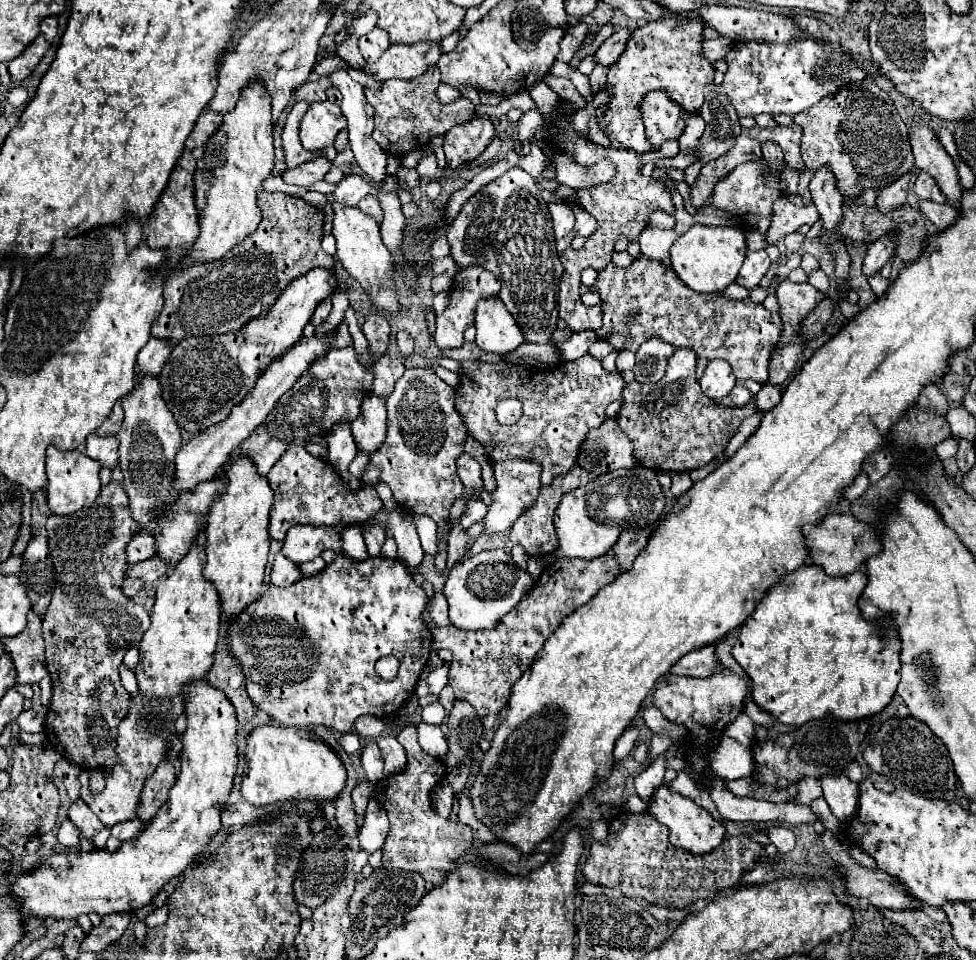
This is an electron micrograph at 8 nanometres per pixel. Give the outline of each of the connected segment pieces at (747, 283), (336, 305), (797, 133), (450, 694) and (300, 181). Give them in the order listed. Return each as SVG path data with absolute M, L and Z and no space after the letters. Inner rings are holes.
M764 250L748 252L746 262L744 262L736 282L748 290L754 290L760 284L760 280L764 278L764 274L768 272L768 268L770 268L770 258Z
M350 285L346 286L343 289L343 292L338 292L332 295L332 310L326 322L323 323L323 326L316 328L315 335L317 337L324 337L327 332L337 327L341 320L344 320L345 312L349 305L349 300L347 299L349 289Z
M792 124L792 126L776 126L770 130L772 140L782 148L784 152L784 162L790 168L804 168L804 162L800 158L800 138L802 138L802 128Z
M446 684L444 686L444 690L440 692L440 696L438 696L438 702L446 708L446 712L450 712L452 710L452 706L454 706L454 690L452 690L452 686L450 684Z
M314 158L310 162L300 164L294 170L284 170L282 178L284 178L286 184L296 184L296 186L310 188L312 184L324 180L324 176L330 168L332 168L332 162L328 158Z

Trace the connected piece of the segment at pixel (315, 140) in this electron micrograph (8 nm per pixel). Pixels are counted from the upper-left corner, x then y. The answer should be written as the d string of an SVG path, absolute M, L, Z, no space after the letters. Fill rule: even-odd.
M328 100L312 102L300 122L300 142L308 152L320 154L324 148L332 146L342 128L346 128L346 118L342 118L338 104Z

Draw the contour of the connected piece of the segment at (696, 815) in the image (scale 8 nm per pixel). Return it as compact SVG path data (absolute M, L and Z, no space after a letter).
M660 784L652 798L650 798L650 808L648 812L660 820L662 824L668 826L670 830L670 842L676 846L676 848L684 848L684 850L690 850L694 854L706 854L710 850L714 850L716 846L720 846L720 842L724 840L724 826L720 822L716 822L708 810L704 810L702 806L698 806L694 800L674 792L670 788L670 784Z

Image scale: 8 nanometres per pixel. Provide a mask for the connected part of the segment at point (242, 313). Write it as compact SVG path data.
M258 192L258 206L262 210L262 220L258 228L246 236L244 242L234 246L226 256L210 264L194 264L178 272L170 272L164 284L164 308L160 316L152 322L152 336L168 342L182 342L188 336L212 336L240 330L252 318L270 310L282 290L296 278L304 276L312 268L326 268L334 272L334 258L322 250L322 226L324 210L308 204L302 198L280 194L280 192Z

